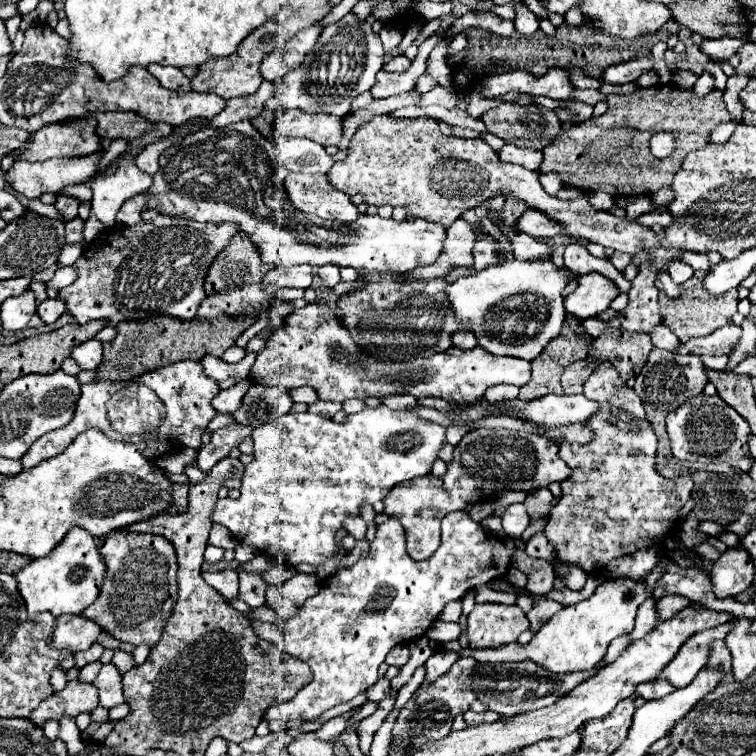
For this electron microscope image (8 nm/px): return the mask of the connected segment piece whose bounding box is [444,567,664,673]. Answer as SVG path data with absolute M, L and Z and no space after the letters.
M654 567L644 581L632 581L626 577L616 581L604 581L588 599L560 609L560 613L556 613L534 635L534 639L528 645L510 643L497 649L471 649L462 647L458 641L450 641L450 643L444 643L444 647L460 656L473 657L480 663L505 663L530 659L552 673L590 671L606 655L606 649L614 637L630 633L634 629L634 617L636 617L638 605L648 597L652 597L654 583L658 581L658 577L662 577L662 573L664 569Z

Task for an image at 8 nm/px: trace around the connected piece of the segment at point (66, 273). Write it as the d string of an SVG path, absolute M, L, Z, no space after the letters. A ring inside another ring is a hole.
M64 267L64 269L60 269L46 285L52 287L52 289L62 289L62 287L70 285L74 279L76 279L76 271L74 271L72 267Z

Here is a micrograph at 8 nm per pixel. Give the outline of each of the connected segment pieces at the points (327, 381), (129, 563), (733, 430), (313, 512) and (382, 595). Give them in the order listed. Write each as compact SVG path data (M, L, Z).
M308 303L304 309L294 311L288 315L286 325L274 333L272 339L266 341L266 347L258 353L258 359L254 363L254 381L260 385L282 385L288 389L310 385L320 387L316 389L320 399L332 399L332 401L346 401L352 397L364 399L368 395L374 397L388 397L388 395L398 395L398 393L410 393L416 399L424 397L440 397L446 401L454 403L476 403L482 399L484 391L496 383L510 383L522 387L530 379L530 363L520 361L516 357L498 357L476 345L474 349L462 351L462 349L448 349L448 353L436 353L432 357L422 357L422 359L412 359L404 363L394 363L394 361L376 361L374 357L368 357L360 351L354 349L354 341L348 335L348 359L346 359L346 329L340 325L340 319L336 313L332 313L328 307L322 303Z
M120 529L100 539L104 539L100 541L100 553L104 553L104 559L108 561L108 577L104 579L100 599L96 599L82 615L92 621L100 621L100 625L120 641L132 645L154 645L160 639L178 597L174 547L160 535Z
M718 395L692 397L680 405L680 409L666 415L666 431L672 441L672 453L680 461L698 461L698 463L730 463L742 471L748 471L752 457L748 451L748 433L750 427L742 415L738 415L730 405L724 405Z
M386 405L366 407L360 413L348 415L344 423L314 413L286 413L254 429L254 461L244 469L240 497L216 501L212 521L228 527L242 543L258 551L270 551L290 565L318 565L336 553L334 535L342 527L344 517L358 515L364 501L370 505L380 501L392 485L430 473L444 443L444 433L446 429L438 423L420 419L412 411L394 411Z
M452 511L442 519L442 543L436 553L426 561L414 561L408 555L404 527L396 517L390 517L386 523L380 523L376 537L370 543L370 553L358 559L352 567L338 567L336 573L324 581L320 593L306 599L298 607L296 615L284 621L284 627L280 629L284 649L292 657L308 663L314 677L296 693L294 699L280 705L280 719L308 721L338 703L354 699L360 691L368 689L378 681L378 665L384 661L386 653L394 645L422 637L448 601L462 599L468 589L502 577L508 567L510 555L504 549L502 539L486 533L464 511Z

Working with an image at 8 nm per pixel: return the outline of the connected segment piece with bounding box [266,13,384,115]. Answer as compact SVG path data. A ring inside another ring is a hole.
M348 13L338 23L332 23L324 29L316 49L312 49L312 53L308 53L304 63L298 69L294 69L294 73L284 75L284 79L276 83L276 93L266 103L266 107L268 109L300 107L308 113L322 111L322 113L344 113L344 115L348 115L350 101L340 101L340 97L358 97L360 93L370 91L370 87L374 85L374 77L382 69L382 65L384 65L384 49L382 49L380 37L372 31L372 25L368 21L360 19L356 13Z

